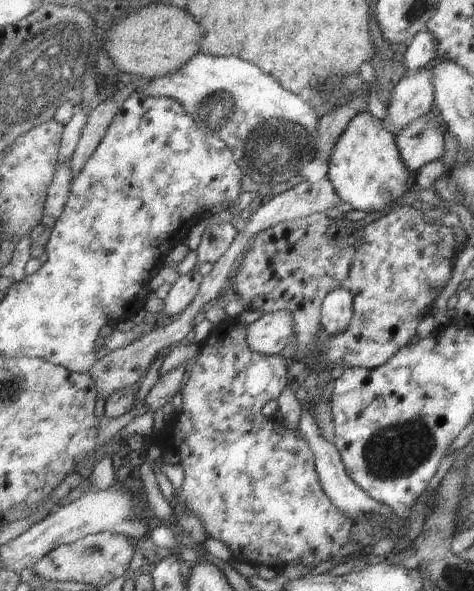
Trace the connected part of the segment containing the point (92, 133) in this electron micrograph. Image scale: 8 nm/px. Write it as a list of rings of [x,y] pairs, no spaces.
[[[109,97],[93,111],[75,154],[72,156],[74,179],[78,178],[82,168],[90,160],[90,156],[96,152],[96,148],[104,140],[104,136],[106,136],[106,132],[114,121],[116,114],[120,112],[120,107],[121,103],[114,100],[113,97]]]

